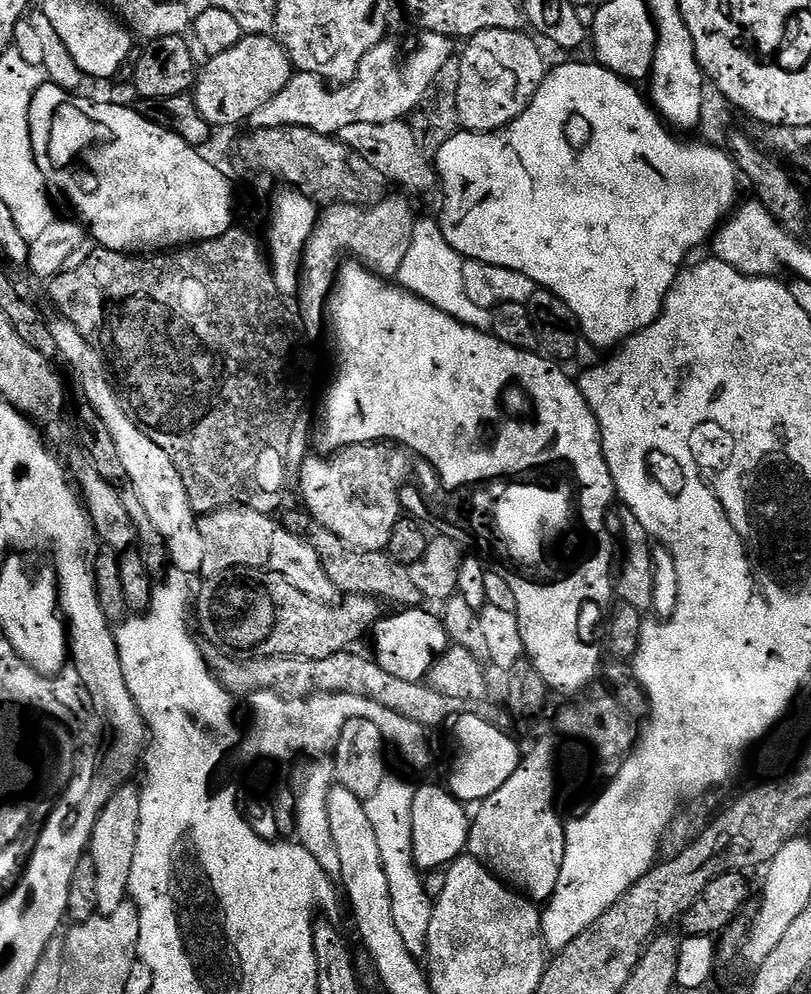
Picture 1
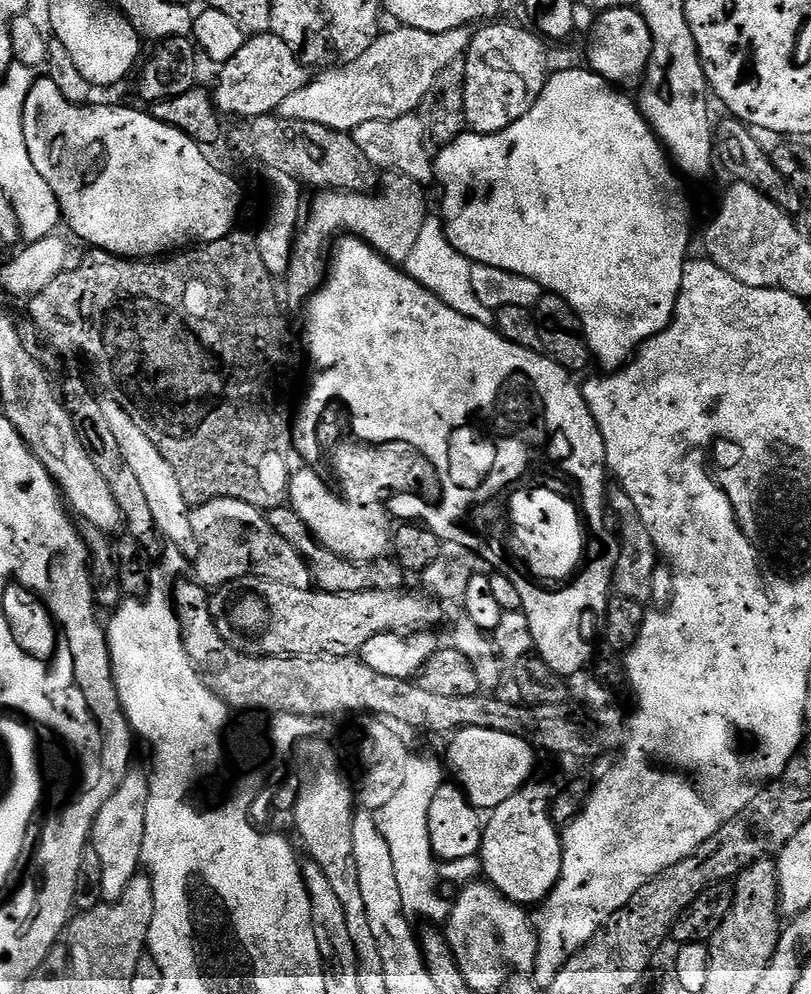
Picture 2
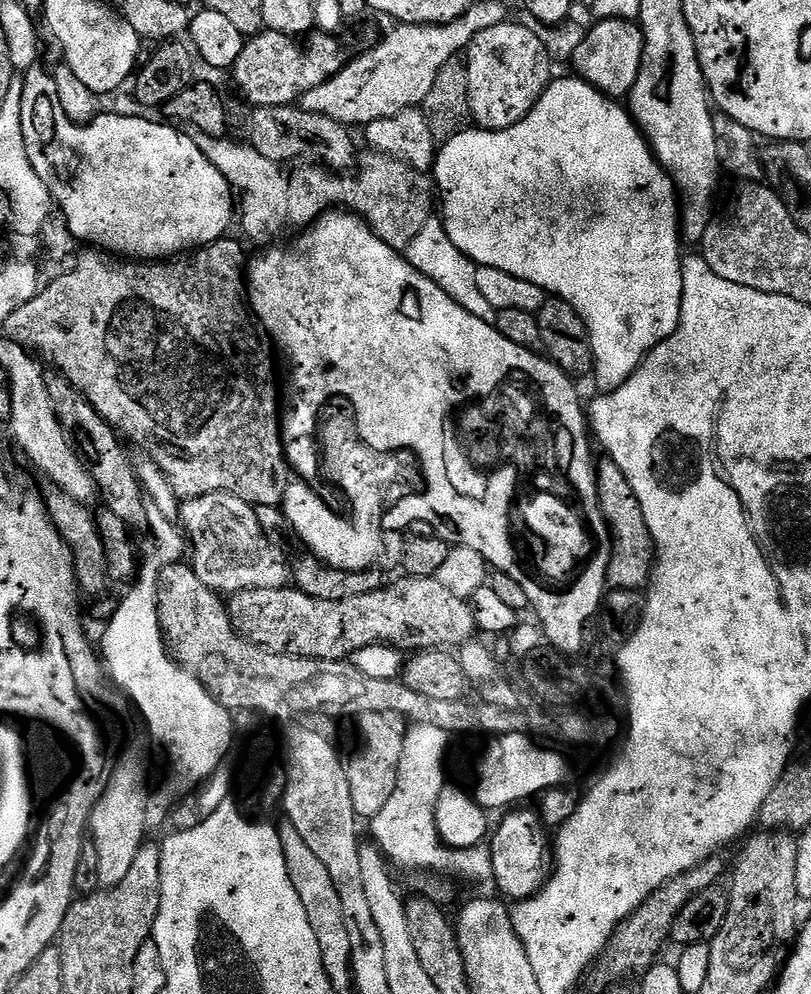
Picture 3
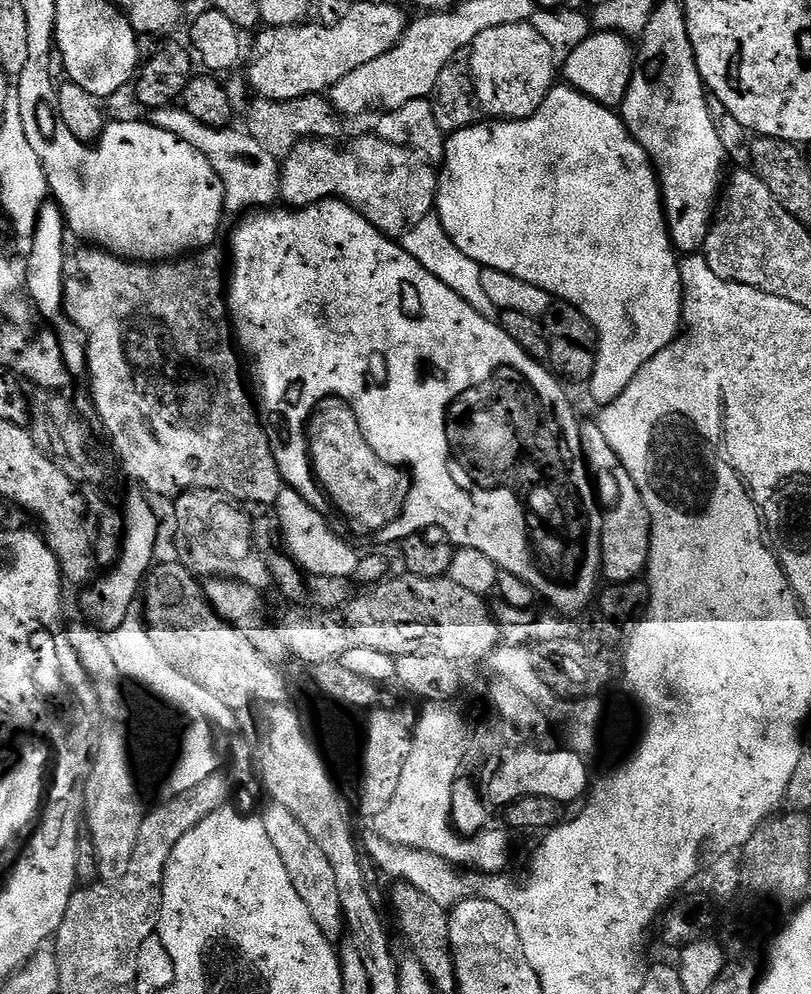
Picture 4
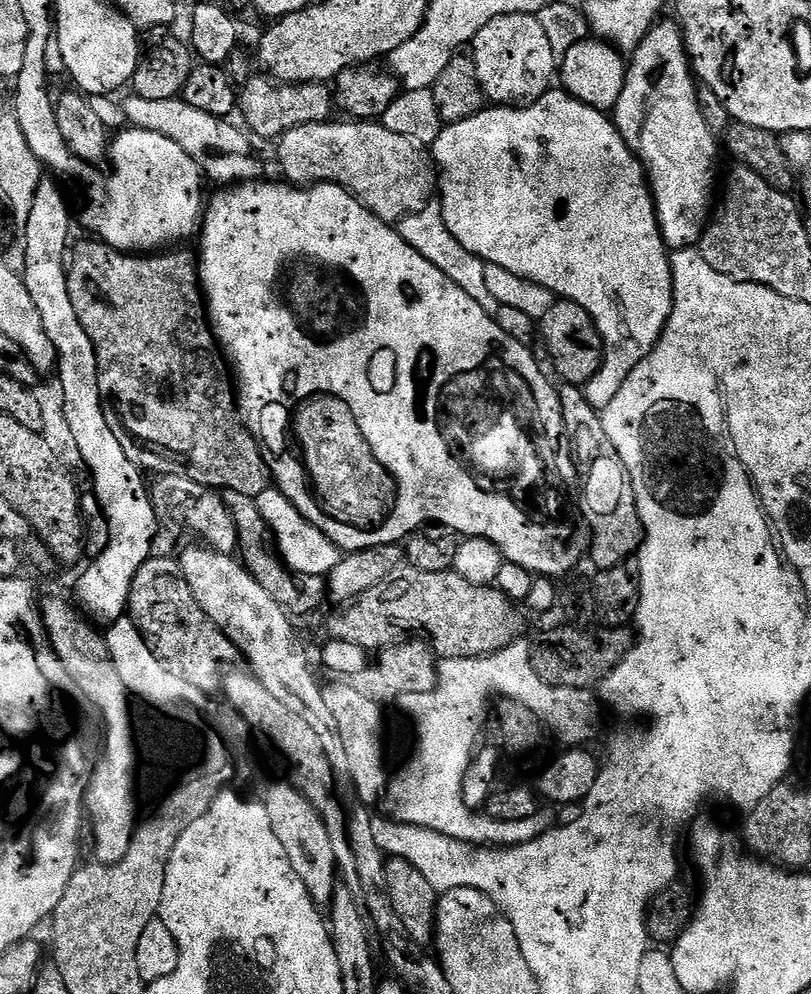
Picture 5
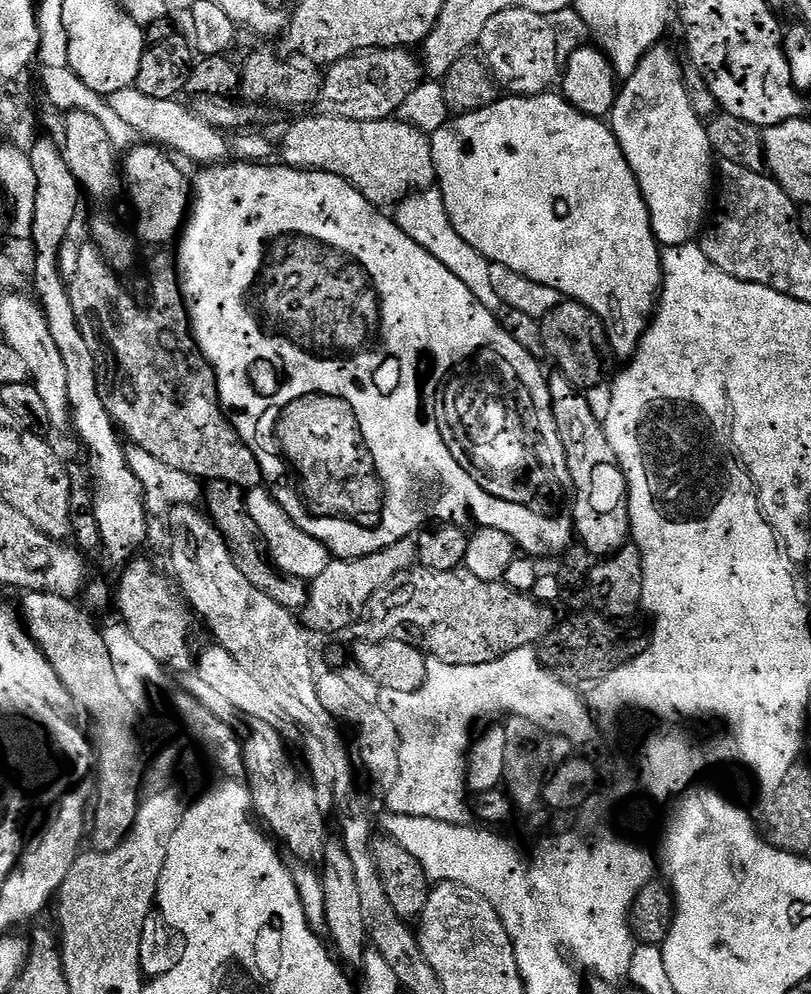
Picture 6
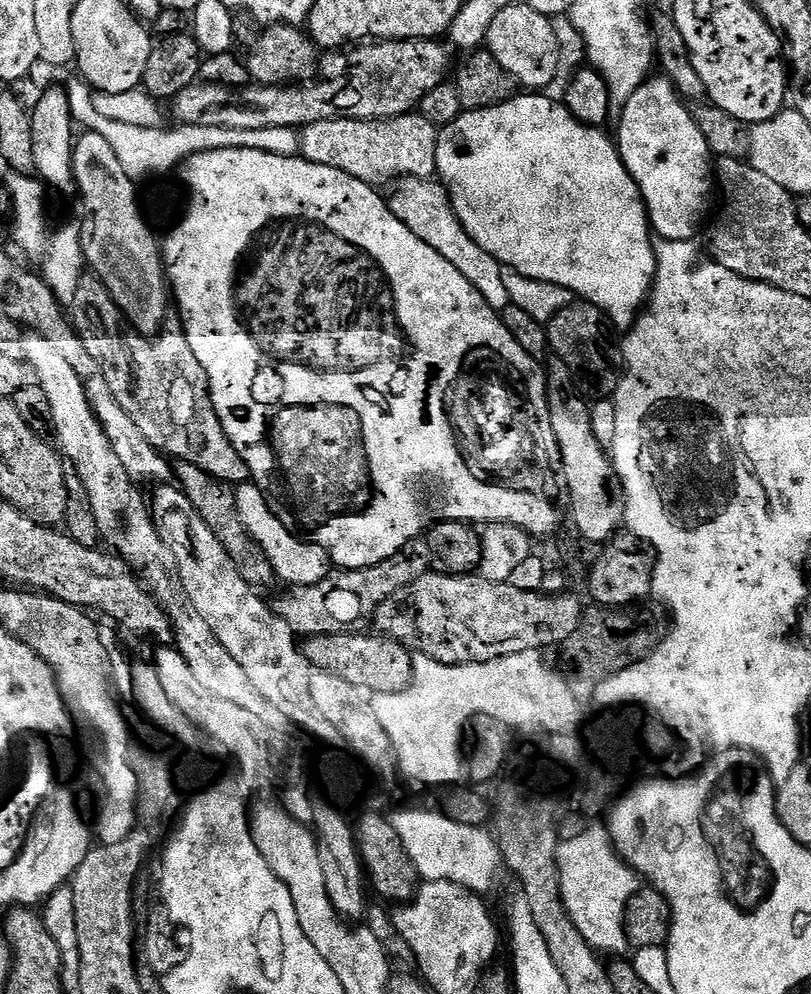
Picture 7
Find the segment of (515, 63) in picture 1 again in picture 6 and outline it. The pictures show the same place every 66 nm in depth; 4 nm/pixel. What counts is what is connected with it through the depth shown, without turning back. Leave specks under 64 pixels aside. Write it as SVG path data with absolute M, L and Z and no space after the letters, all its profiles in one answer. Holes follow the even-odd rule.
M502 10L502 14L494 14L494 18L486 22L478 48L499 87L508 88L504 90L509 93L538 96L547 93L552 83L557 83L561 66L547 16L534 14L531 10Z

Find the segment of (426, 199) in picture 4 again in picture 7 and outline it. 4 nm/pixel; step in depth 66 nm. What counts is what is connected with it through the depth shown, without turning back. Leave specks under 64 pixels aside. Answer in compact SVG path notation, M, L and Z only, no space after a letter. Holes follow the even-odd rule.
M419 114L392 116L388 120L323 120L306 126L299 133L299 155L315 164L334 166L334 170L342 170L373 186L391 185L409 176L432 178L437 175L437 135L437 125Z

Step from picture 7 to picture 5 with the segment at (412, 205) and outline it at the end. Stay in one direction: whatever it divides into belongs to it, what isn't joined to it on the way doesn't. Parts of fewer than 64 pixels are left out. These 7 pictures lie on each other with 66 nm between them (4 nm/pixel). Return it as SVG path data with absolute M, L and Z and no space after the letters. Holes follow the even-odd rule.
M439 207L423 208L421 212L415 212L414 215L399 221L398 231L407 244L414 246L414 250L418 250L422 258L426 258L426 262L434 262L434 266L438 266L438 270L442 270L442 274L446 274L450 282L466 290L466 294L470 294L470 298L474 298L474 302L478 302L482 310L494 314L500 309L498 298L493 298L486 286L486 264L474 254L470 254L470 250L466 250L466 246L462 246L462 242L452 236L444 221L444 213Z

